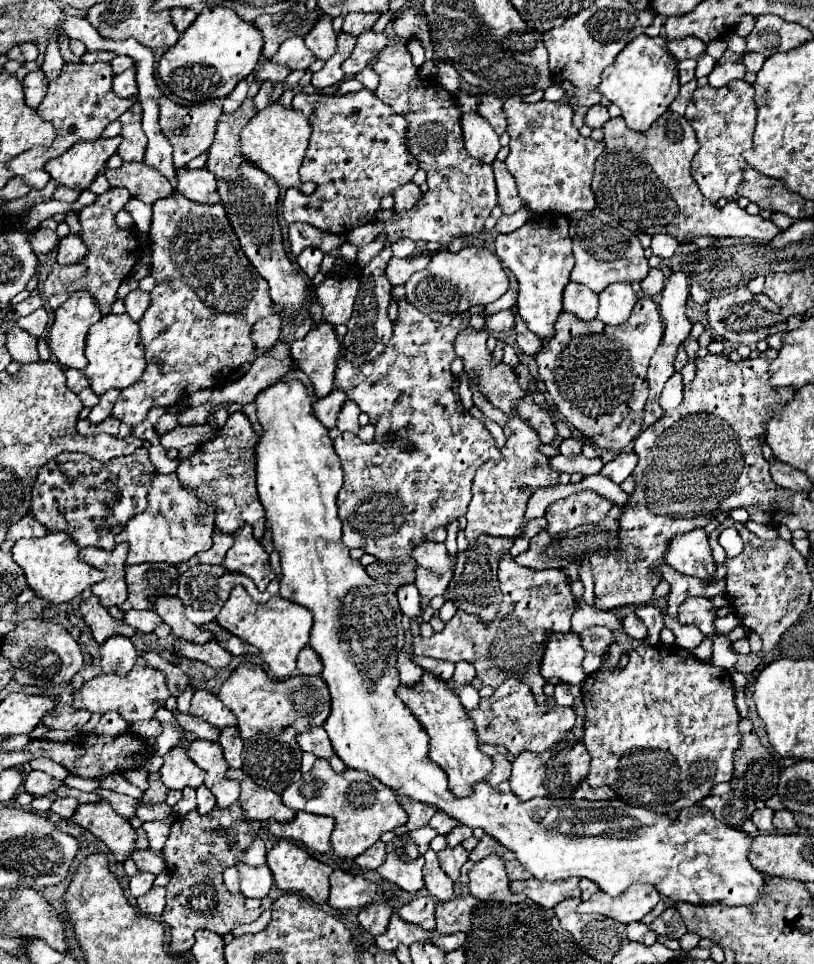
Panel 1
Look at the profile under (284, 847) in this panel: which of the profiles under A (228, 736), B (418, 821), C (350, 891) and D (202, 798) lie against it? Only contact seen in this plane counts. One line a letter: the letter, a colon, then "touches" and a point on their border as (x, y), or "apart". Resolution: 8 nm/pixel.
A: apart
B: apart
C: touches (328, 886)
D: apart

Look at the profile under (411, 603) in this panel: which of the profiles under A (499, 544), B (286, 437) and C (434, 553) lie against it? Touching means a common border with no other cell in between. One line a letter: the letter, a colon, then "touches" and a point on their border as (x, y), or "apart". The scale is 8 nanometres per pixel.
A: apart
B: touches (398, 603)
C: apart

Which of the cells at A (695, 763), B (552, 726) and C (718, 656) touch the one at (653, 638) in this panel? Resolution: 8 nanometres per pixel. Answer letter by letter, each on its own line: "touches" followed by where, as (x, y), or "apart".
A: touches (653, 645)
B: apart
C: apart

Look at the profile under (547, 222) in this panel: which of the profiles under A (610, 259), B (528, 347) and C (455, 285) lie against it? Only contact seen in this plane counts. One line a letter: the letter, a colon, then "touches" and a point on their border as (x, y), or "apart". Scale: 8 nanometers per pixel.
A: touches (572, 247)
B: touches (527, 325)
C: touches (499, 259)

